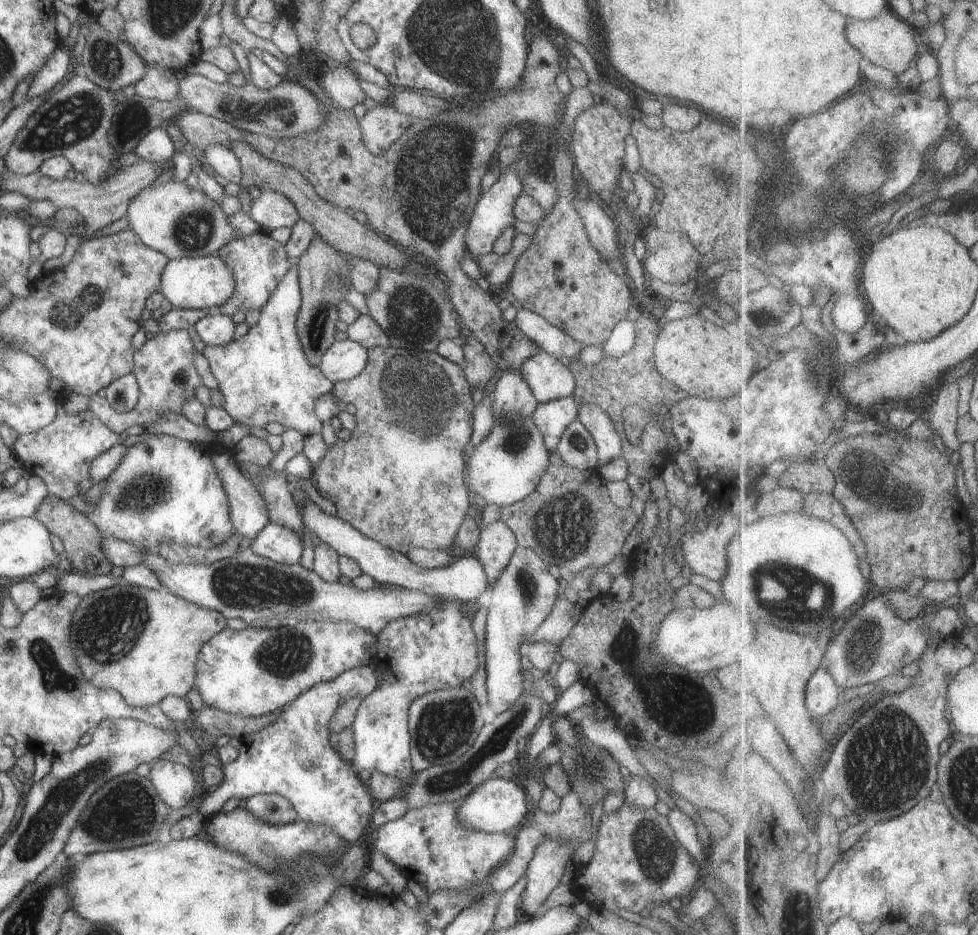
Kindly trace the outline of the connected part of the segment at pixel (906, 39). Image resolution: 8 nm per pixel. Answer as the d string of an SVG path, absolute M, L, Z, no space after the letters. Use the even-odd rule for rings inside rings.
M892 10L892 12L884 12L876 20L850 22L848 36L857 49L860 49L868 58L872 58L873 63L892 70L896 75L901 75L912 68L917 61L918 42L916 42L914 30L915 26Z

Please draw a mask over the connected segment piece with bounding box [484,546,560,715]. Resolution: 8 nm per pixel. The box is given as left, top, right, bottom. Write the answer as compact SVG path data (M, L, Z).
M518 546L514 554L510 557L510 562L505 566L502 574L497 578L492 586L491 604L488 608L487 625L485 631L485 671L486 671L486 688L489 698L488 704L496 714L506 712L514 703L515 700L526 690L528 683L522 677L522 665L520 659L521 646L525 639L533 637L536 630L540 630L540 625L548 618L556 600L558 600L558 590L560 590L559 579L554 578L548 571L547 565L534 552L524 547Z

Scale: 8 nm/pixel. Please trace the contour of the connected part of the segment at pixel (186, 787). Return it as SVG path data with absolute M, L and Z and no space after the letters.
M158 759L147 777L171 810L181 809L195 798L196 780L187 766Z

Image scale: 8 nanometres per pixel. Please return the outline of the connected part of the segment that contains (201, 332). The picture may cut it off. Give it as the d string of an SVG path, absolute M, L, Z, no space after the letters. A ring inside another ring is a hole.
M210 309L209 315L196 322L193 330L204 344L217 347L227 345L234 339L235 324L229 316Z

